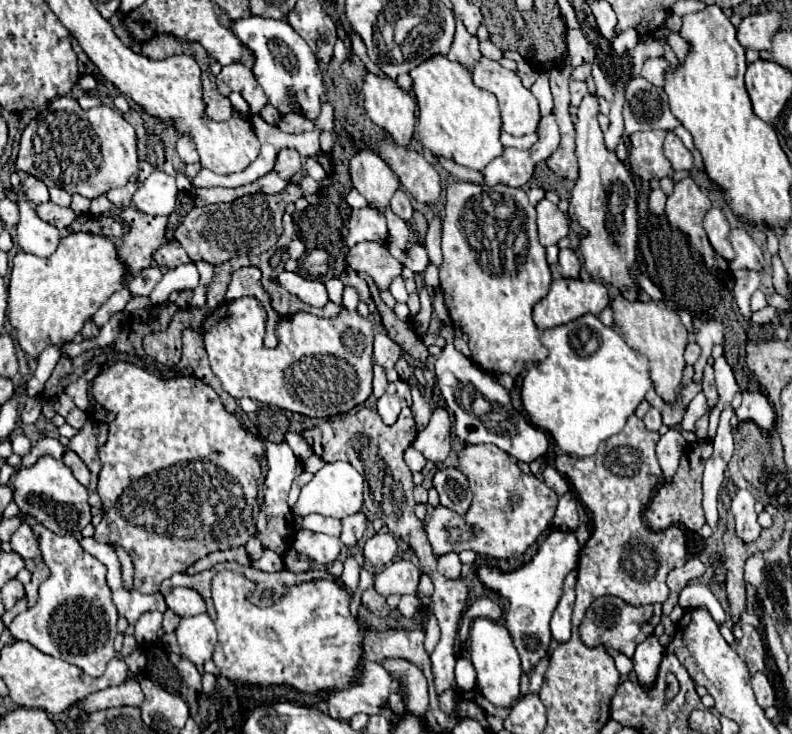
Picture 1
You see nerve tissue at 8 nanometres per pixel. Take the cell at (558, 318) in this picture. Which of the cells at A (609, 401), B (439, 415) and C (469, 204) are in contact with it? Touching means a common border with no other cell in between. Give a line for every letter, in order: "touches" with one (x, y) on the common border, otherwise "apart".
A: touches (571, 321)
B: apart
C: touches (537, 303)

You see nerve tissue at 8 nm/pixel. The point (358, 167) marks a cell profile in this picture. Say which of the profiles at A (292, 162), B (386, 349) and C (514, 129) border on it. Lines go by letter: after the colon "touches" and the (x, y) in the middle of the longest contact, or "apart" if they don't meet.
A: apart
B: apart
C: apart

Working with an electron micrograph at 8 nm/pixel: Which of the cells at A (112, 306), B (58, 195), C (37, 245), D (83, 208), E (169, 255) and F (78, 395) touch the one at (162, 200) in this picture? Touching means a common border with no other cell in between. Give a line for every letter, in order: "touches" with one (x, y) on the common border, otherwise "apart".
A: apart
B: apart
C: apart
D: apart
E: apart
F: apart

